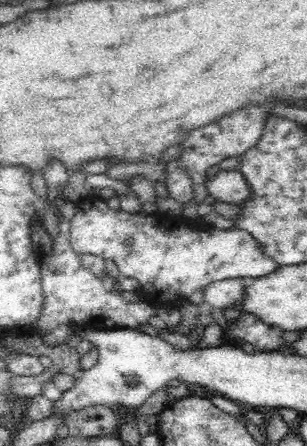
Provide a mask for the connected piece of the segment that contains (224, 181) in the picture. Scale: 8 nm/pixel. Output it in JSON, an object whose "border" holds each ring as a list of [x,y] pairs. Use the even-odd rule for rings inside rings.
{"border":[[[221,169],[212,178],[205,179],[206,192],[216,202],[240,205],[250,197],[250,188],[239,171]]]}

